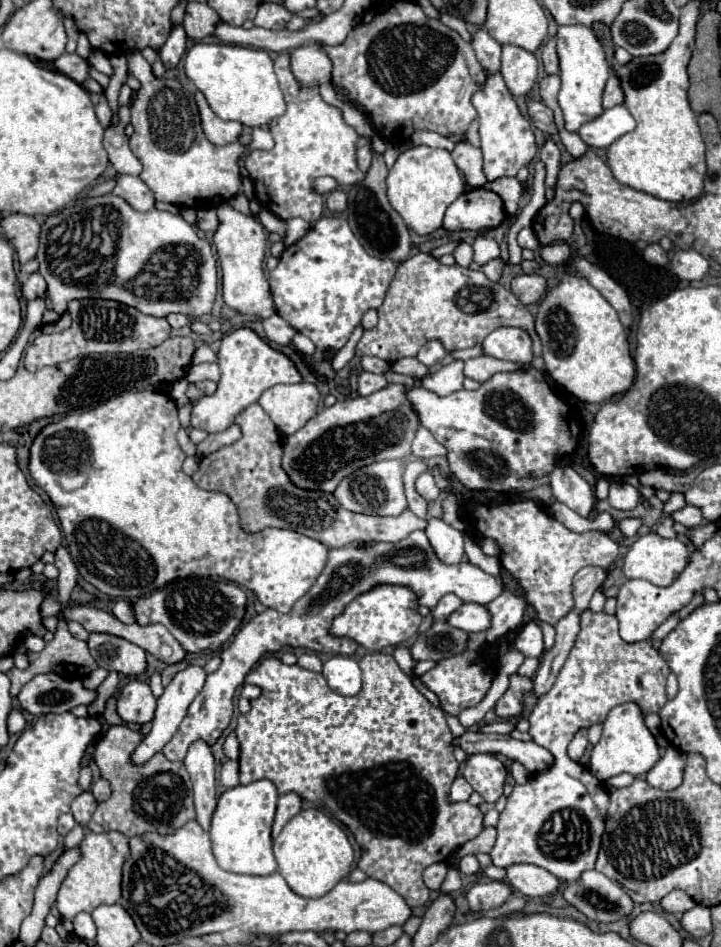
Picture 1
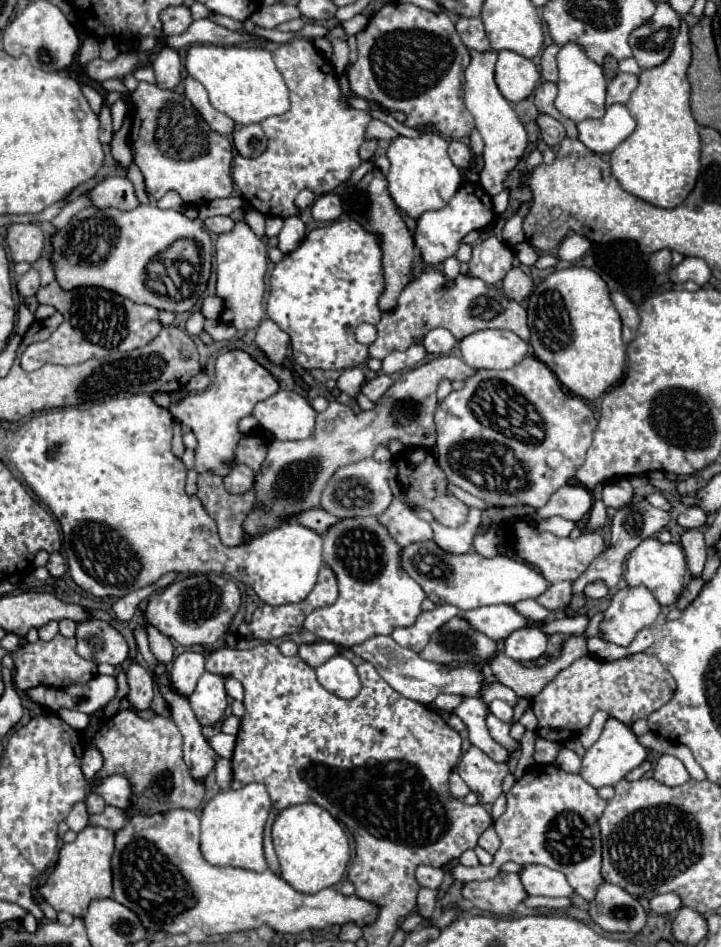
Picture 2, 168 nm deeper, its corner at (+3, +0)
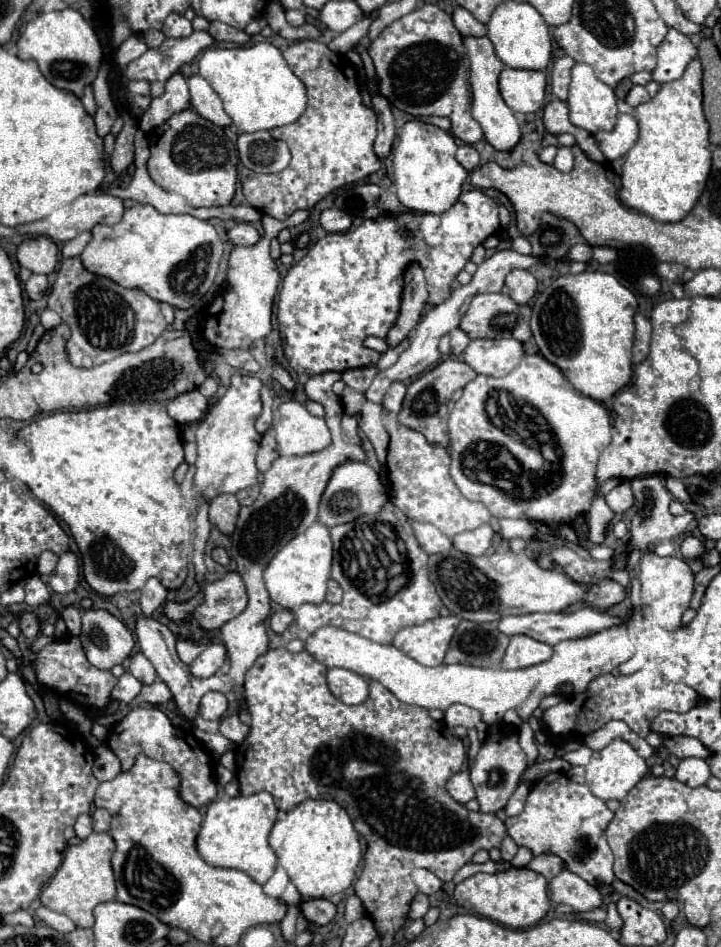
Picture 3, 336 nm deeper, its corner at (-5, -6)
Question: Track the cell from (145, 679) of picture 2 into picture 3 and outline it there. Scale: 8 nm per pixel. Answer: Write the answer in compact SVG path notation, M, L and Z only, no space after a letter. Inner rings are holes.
M135 653L131 657L131 665L129 665L129 673L133 677L137 677L143 685L149 685L157 679L157 673L155 673L155 667L151 665L151 661L143 655L143 653Z

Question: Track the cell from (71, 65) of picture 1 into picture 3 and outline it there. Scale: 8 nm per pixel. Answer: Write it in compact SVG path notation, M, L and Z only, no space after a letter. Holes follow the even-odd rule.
M193 31L189 37L165 39L161 47L147 49L139 59L131 61L123 69L123 79L145 79L145 81L167 81L179 71L183 63L193 61L199 51L211 47L215 39L207 31Z

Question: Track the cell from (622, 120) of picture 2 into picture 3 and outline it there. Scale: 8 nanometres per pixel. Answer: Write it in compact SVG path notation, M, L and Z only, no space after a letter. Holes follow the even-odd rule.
M619 115L613 131L595 133L597 145L607 161L623 157L635 145L637 137L639 137L639 127L633 115Z

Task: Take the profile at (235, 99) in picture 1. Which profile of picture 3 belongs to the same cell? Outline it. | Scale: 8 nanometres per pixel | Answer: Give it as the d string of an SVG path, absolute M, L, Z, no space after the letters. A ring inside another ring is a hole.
M267 41L249 47L209 47L199 55L199 75L215 89L233 125L243 133L295 123L307 107L303 81L289 69L281 51Z

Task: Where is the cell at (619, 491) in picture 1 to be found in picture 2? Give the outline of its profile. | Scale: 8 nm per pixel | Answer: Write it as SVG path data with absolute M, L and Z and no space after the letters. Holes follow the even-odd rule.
M625 477L609 481L603 485L603 503L607 507L619 509L623 505L629 505L631 499L633 499L633 487Z

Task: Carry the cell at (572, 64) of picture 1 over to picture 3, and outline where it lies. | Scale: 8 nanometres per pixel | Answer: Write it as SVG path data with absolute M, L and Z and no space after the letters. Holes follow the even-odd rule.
M575 63L569 85L569 119L585 131L611 131L617 119L617 97L595 77L587 63Z

